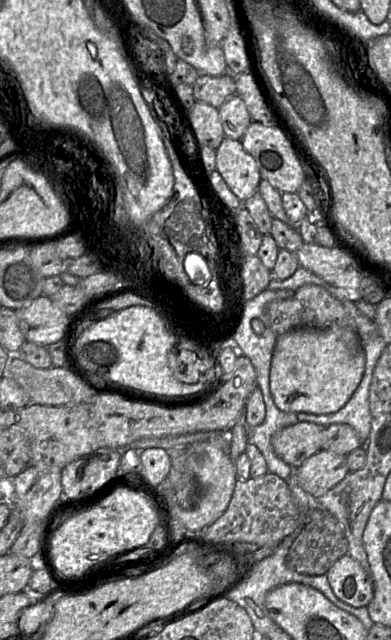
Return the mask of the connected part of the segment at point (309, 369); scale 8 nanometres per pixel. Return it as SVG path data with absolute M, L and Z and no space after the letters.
M293 328L277 336L273 350L269 383L274 403L283 412L334 413L357 389L365 365L365 352L352 329Z

